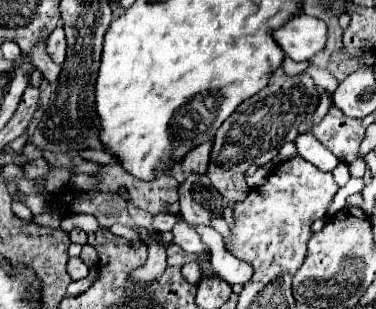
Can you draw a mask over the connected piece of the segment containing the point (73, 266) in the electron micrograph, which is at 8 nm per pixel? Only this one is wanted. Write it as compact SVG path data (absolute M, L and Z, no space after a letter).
M71 257L69 259L69 275L73 281L81 279L81 277L87 277L89 273L89 267L85 265L85 261L81 257Z

